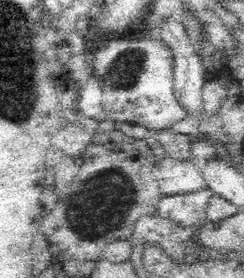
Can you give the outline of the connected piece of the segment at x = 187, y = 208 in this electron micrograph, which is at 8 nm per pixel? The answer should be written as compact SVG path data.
M210 188L192 192L192 194L162 197L160 200L160 218L169 218L185 226L202 226L207 224L206 208L214 193Z

